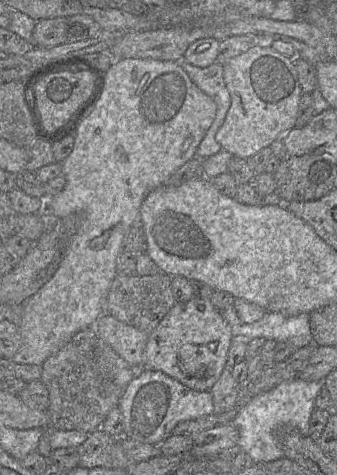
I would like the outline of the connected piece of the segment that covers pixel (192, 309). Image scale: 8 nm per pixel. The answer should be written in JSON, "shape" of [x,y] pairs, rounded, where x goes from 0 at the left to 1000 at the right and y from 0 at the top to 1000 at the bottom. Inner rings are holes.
{"shape":[[[623,629],[522,638],[439,705],[412,775],[478,781],[582,823],[623,823],[671,775],[688,712],[682,686]]]}

